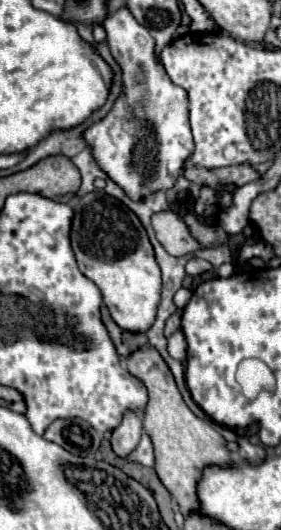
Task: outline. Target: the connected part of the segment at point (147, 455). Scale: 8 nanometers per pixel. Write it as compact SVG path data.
M144 433L144 439L140 439L138 447L126 457L128 463L140 463L144 467L152 467L154 465L154 455L152 455L152 443L150 437Z

